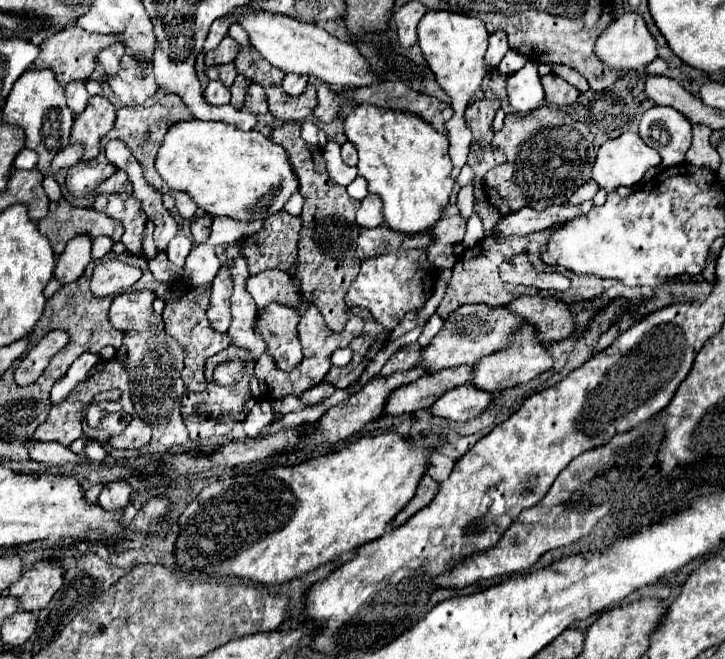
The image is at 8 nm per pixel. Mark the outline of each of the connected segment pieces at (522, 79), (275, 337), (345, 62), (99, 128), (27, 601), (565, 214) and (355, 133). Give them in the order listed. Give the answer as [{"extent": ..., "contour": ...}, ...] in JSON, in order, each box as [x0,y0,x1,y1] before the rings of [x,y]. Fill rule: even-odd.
[{"extent":[507,61,545,113],"contour":[[[527,61],[523,69],[509,75],[507,95],[509,95],[511,107],[519,113],[529,113],[543,103],[545,93],[543,93],[541,79],[537,73],[537,63]]]},{"extent":[255,303,303,371],"contour":[[[277,303],[269,305],[261,315],[257,315],[255,331],[265,339],[267,351],[283,371],[291,371],[291,367],[303,359],[297,339],[297,321],[297,311]]]},{"extent":[239,13,377,87],"contour":[[[249,13],[243,19],[239,19],[241,27],[247,31],[251,45],[265,57],[273,67],[285,71],[285,73],[297,73],[297,75],[313,75],[325,83],[333,85],[349,85],[349,87],[363,87],[377,83],[375,75],[369,73],[369,67],[365,59],[359,55],[359,51],[347,43],[339,41],[337,37],[329,35],[317,25],[301,23],[285,15],[273,15],[273,13]]]},{"extent":[71,95,115,159],"contour":[[[95,95],[89,99],[83,113],[75,117],[71,129],[71,143],[85,145],[83,159],[95,159],[99,153],[99,139],[107,135],[115,121],[115,107],[109,103],[107,97]]]},{"extent":[9,559,65,611],"contour":[[[41,559],[9,587],[9,595],[17,597],[25,611],[45,609],[63,585],[63,575],[65,569],[59,559]]]},{"extent":[489,201,593,235],"contour":[[[591,201],[583,205],[553,205],[543,211],[535,211],[531,207],[525,207],[517,213],[511,213],[507,217],[501,217],[497,225],[489,231],[489,235],[527,235],[539,229],[547,229],[553,223],[565,223],[579,215],[585,215],[593,207]]]},{"extent":[343,105,453,233],"contour":[[[355,105],[353,111],[343,121],[345,137],[351,141],[359,151],[359,175],[369,181],[369,193],[377,193],[383,199],[383,217],[387,227],[393,227],[401,233],[419,233],[427,231],[439,219],[441,209],[449,203],[449,195],[453,191],[453,177],[451,177],[451,157],[447,153],[449,139],[429,127],[425,119],[419,115],[407,115],[407,111],[391,111],[375,105]]]}]

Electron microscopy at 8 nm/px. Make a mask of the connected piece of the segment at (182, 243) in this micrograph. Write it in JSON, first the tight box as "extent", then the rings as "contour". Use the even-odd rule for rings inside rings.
{"extent":[167,235,193,267],"contour":[[[177,235],[175,239],[171,239],[171,243],[167,245],[167,257],[169,257],[169,261],[173,263],[173,265],[177,265],[177,267],[183,267],[185,265],[185,259],[187,259],[187,255],[189,255],[189,251],[191,251],[191,247],[193,247],[193,243],[191,243],[191,239],[189,237],[185,237],[185,235]]]}

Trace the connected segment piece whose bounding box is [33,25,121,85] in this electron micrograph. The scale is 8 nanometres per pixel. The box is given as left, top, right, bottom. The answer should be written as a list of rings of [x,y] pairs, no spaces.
[[[71,25],[71,27],[65,27],[63,31],[59,31],[59,33],[43,39],[43,43],[39,45],[41,53],[39,53],[39,57],[35,59],[33,65],[35,67],[51,67],[57,73],[57,79],[59,79],[61,85],[67,85],[69,81],[75,81],[75,79],[87,81],[89,75],[93,73],[95,65],[97,65],[99,51],[103,51],[103,47],[107,47],[111,43],[119,43],[119,41],[121,41],[121,35],[89,33],[89,31],[83,31],[77,25]]]

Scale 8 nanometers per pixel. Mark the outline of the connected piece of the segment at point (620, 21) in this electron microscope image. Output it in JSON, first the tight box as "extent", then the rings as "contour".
{"extent":[595,11,659,71],"contour":[[[627,11],[615,19],[611,27],[607,27],[595,43],[597,57],[617,71],[643,71],[653,59],[659,57],[657,41],[647,29],[645,19],[637,11]]]}

